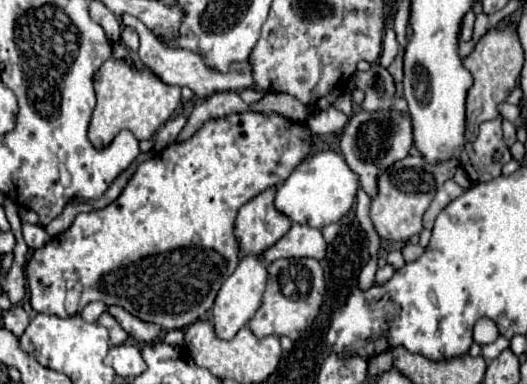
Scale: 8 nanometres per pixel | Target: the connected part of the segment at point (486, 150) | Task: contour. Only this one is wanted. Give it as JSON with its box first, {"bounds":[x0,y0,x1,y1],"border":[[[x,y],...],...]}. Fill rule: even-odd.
{"bounds":[461,123,511,183],"border":[[[483,123],[477,139],[471,145],[465,145],[461,153],[461,165],[471,177],[473,183],[487,183],[501,175],[501,167],[511,161],[511,153],[503,143],[501,129],[489,129],[489,123]],[[495,153],[501,153],[499,161],[493,161]]]}

